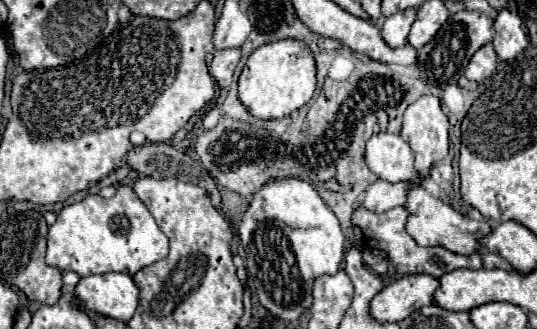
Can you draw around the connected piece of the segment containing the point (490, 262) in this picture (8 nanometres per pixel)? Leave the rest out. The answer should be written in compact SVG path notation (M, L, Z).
M486 252L484 256L484 268L504 268L504 270L510 270L510 262L498 254L492 254L492 252Z

